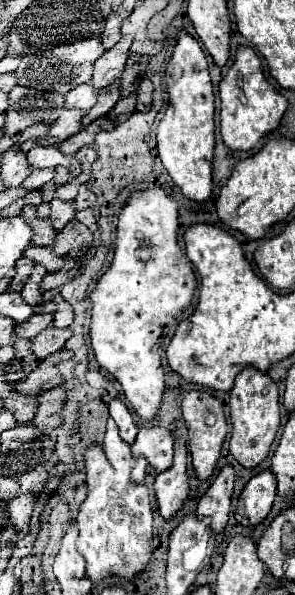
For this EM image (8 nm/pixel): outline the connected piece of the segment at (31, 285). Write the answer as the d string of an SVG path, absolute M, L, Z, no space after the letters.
M35 266L33 274L27 278L25 288L21 290L21 296L25 296L25 302L27 302L27 304L37 306L37 304L43 302L43 294L41 294L41 290L39 290L39 284L43 282L45 274L47 274L47 268L43 268L43 266Z

